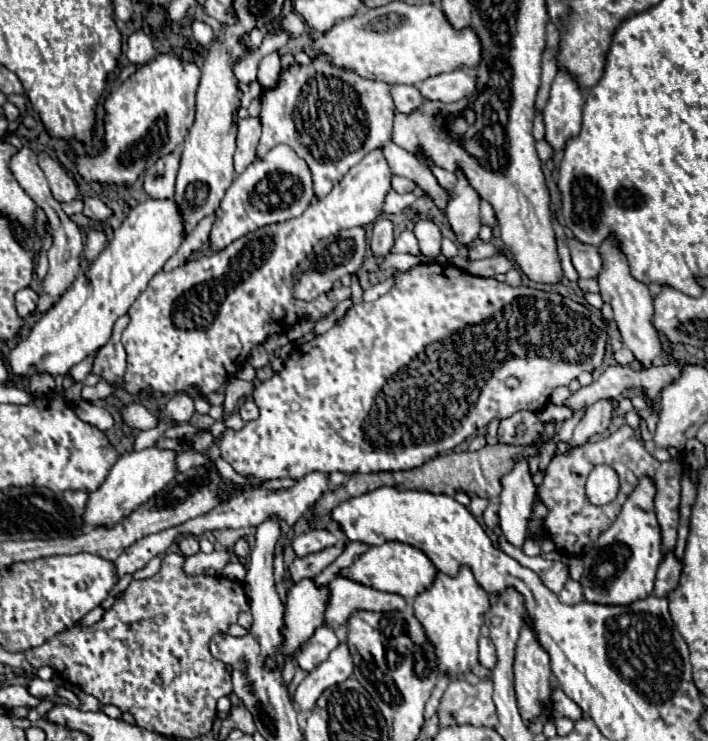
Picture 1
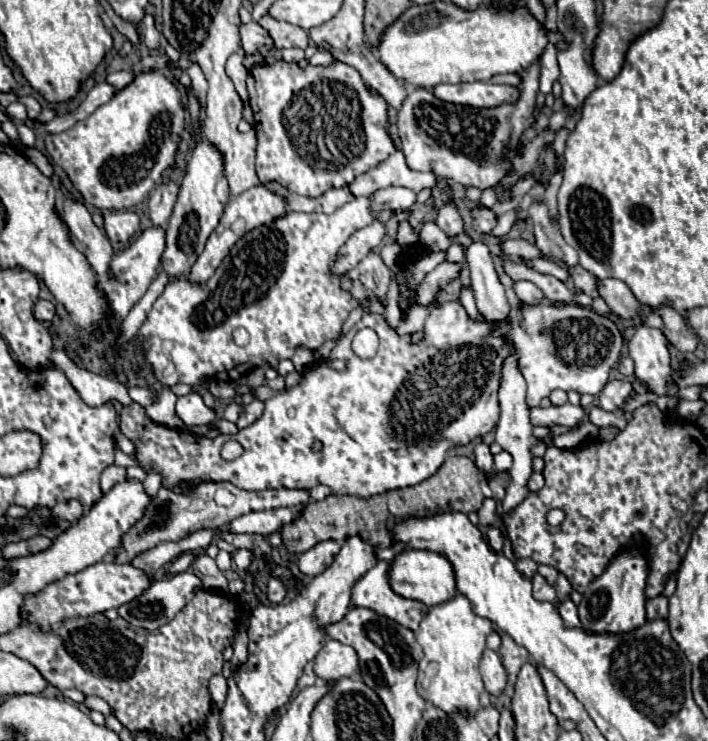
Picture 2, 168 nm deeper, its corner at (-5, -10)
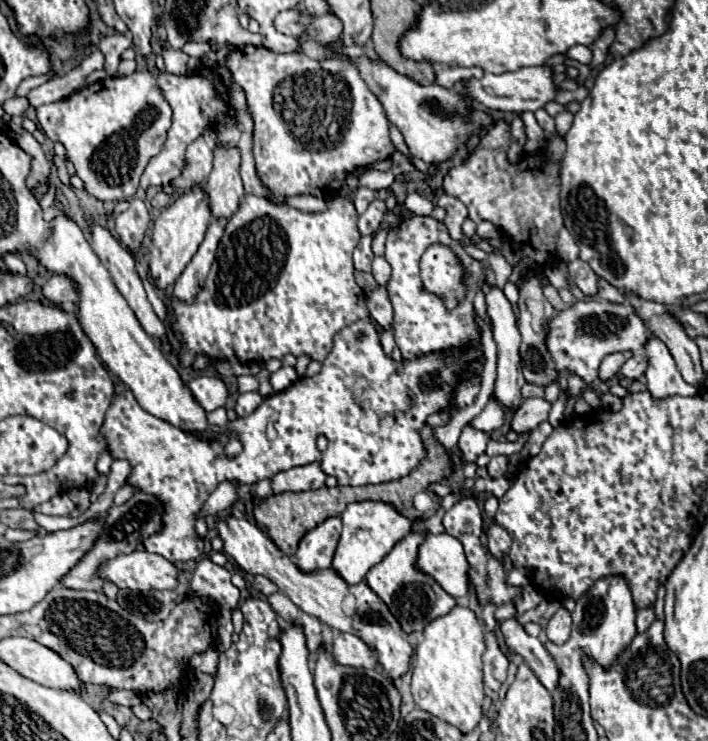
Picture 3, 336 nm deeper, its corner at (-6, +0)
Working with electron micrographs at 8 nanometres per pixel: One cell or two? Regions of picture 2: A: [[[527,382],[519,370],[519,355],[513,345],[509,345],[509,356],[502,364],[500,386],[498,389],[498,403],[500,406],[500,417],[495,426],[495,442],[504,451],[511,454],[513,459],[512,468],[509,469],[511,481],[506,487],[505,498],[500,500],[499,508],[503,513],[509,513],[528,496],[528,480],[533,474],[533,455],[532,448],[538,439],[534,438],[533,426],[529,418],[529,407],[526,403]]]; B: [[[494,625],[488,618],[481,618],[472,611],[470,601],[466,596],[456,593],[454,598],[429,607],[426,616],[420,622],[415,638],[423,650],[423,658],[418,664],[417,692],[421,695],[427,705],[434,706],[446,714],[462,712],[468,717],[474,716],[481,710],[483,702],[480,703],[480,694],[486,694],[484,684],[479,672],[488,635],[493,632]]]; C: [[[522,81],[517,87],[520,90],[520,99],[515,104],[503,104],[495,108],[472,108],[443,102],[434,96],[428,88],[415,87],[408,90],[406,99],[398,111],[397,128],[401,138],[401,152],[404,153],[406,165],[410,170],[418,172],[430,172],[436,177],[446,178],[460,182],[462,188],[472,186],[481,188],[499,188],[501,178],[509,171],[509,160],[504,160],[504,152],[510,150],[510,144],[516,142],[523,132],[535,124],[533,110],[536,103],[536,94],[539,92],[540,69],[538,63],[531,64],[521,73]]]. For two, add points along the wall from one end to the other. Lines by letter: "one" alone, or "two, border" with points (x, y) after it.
A: one
B: one
C: one

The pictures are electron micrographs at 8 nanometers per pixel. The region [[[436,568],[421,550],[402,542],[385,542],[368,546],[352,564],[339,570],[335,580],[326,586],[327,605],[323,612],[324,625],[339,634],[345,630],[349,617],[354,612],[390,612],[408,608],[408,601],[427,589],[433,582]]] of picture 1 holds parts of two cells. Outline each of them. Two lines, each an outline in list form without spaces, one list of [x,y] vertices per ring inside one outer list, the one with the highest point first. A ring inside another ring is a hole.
[[[385,542],[378,546],[368,546],[363,554],[357,556],[352,564],[339,570],[339,576],[364,584],[368,588],[399,594],[412,601],[417,594],[427,589],[433,582],[436,568],[421,550],[402,542]]]
[[[339,575],[326,586],[326,590],[328,600],[323,612],[324,625],[337,634],[339,628],[345,630],[349,617],[354,612],[366,610],[380,613],[408,608],[408,600],[399,594],[374,590]]]

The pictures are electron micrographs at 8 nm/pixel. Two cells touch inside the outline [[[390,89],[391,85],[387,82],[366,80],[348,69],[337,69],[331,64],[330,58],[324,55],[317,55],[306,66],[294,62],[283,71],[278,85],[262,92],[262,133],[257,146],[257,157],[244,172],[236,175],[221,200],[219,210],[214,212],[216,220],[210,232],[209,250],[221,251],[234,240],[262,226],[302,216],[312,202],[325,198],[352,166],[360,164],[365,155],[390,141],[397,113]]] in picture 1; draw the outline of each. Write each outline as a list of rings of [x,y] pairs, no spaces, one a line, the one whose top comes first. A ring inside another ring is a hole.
[[[317,55],[310,65],[306,66],[294,62],[281,73],[275,88],[262,92],[260,98],[262,133],[257,146],[257,157],[264,156],[278,144],[287,144],[308,164],[313,178],[315,200],[325,198],[352,166],[360,164],[365,155],[382,148],[390,141],[397,113],[390,89],[391,85],[387,82],[366,80],[348,69],[337,69],[331,64],[330,58],[324,55]]]
[[[278,144],[264,156],[255,157],[247,169],[233,179],[221,200],[219,210],[214,212],[216,220],[210,232],[208,248],[221,251],[234,240],[239,240],[262,226],[302,216],[305,209],[315,201],[315,197],[308,164],[287,144]]]

